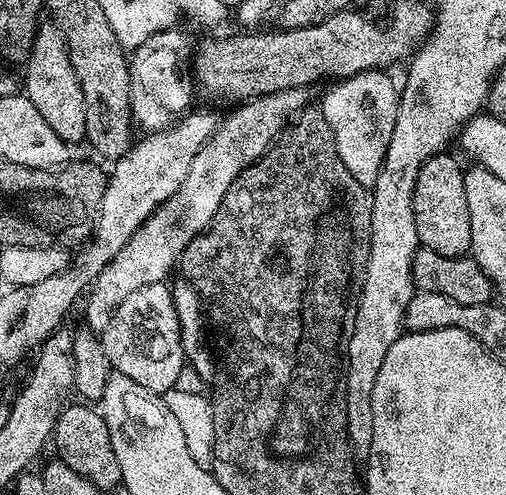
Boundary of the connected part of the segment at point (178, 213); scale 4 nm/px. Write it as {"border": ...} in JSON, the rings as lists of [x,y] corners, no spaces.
{"border":[[[305,88],[281,89],[278,93],[239,104],[236,107],[239,109],[224,117],[214,136],[192,159],[188,175],[184,175],[184,183],[180,183],[178,190],[167,201],[158,205],[157,211],[133,233],[90,287],[86,295],[86,321],[91,332],[105,330],[120,303],[131,293],[142,286],[168,279],[166,277],[179,264],[188,243],[214,220],[230,184],[274,144],[291,115],[307,108],[306,93]]]}

